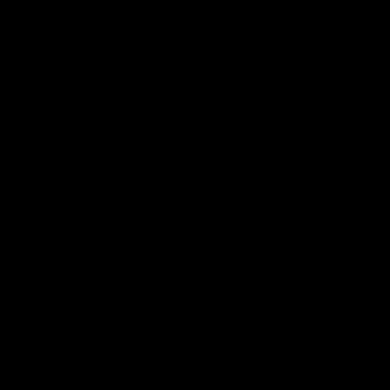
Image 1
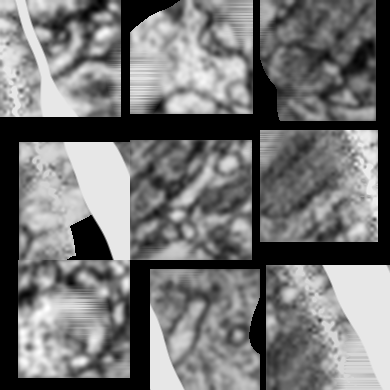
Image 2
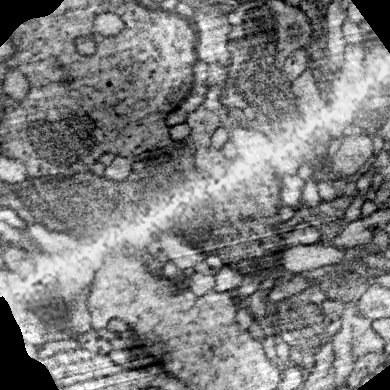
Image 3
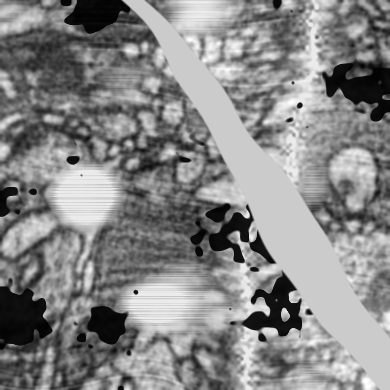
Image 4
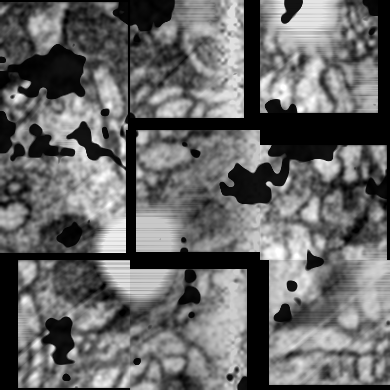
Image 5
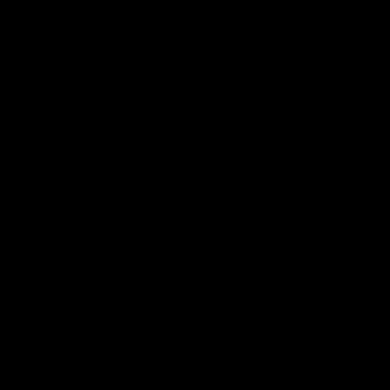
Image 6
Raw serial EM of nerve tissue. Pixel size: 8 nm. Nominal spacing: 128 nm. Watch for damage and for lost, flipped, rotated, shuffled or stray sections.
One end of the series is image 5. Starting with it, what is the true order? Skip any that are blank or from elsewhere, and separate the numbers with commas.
5, 3, 2, 4

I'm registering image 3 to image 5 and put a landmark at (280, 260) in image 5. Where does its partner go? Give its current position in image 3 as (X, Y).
(186, 294)

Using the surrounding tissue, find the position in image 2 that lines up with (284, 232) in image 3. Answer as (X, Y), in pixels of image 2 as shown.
(136, 180)

